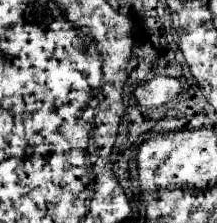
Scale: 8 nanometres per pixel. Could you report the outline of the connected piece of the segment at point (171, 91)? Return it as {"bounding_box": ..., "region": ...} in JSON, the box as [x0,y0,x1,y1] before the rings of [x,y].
{"bounding_box":[135,77,181,109],"region":[[[155,77],[149,83],[143,83],[135,89],[135,99],[139,105],[155,109],[173,101],[181,93],[181,83],[171,77]]]}

